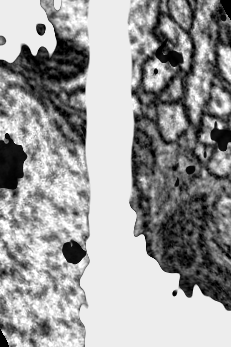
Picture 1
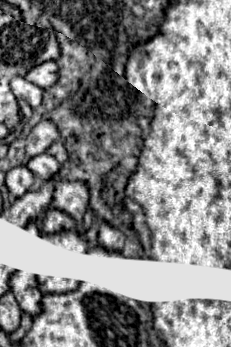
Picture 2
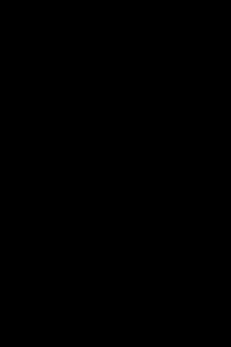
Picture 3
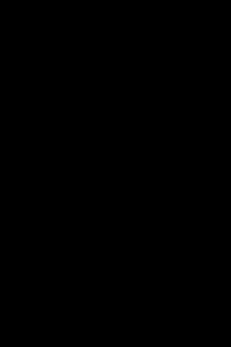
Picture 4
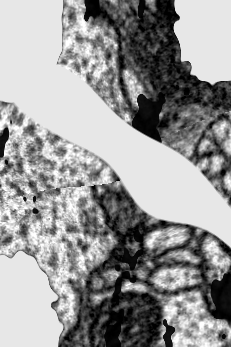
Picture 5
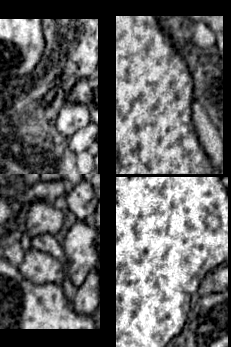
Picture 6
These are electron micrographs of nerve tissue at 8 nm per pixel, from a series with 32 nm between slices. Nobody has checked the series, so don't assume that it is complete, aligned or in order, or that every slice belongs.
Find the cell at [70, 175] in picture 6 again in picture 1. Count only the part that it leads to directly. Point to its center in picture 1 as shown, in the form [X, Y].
[220, 163]

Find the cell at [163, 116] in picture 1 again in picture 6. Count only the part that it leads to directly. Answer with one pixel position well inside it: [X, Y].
[42, 218]

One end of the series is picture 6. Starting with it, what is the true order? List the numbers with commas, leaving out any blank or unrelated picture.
6, 5, 2, 1

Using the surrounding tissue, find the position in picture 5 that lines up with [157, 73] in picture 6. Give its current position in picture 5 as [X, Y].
[85, 27]

